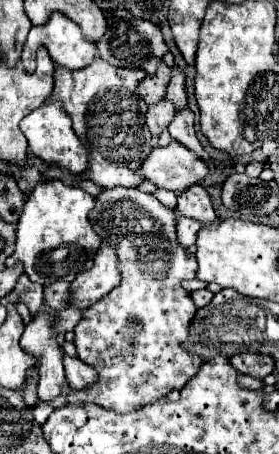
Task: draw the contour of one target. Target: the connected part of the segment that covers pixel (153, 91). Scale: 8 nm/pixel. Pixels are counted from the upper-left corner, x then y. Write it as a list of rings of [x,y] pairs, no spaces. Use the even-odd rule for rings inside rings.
[[[160,61],[160,67],[156,71],[156,75],[148,75],[140,85],[138,85],[138,95],[148,103],[160,103],[162,99],[166,99],[166,85],[170,79],[170,67]]]

